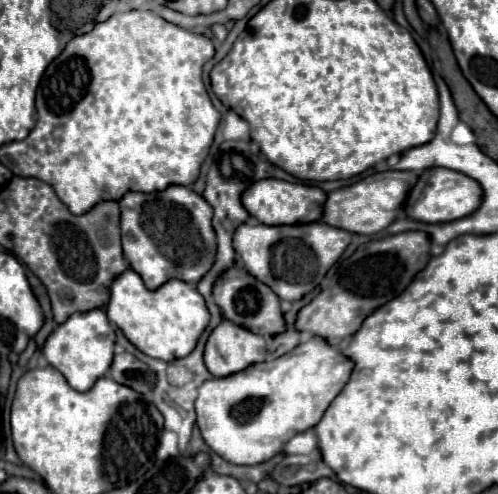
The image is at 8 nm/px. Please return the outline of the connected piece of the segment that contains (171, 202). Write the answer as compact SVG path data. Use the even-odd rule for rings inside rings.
M170 186L164 192L128 192L120 202L122 248L130 268L140 274L148 290L178 278L198 284L216 258L212 206L188 186Z

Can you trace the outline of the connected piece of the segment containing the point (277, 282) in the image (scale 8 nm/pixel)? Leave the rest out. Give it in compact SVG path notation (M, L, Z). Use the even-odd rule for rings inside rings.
M324 222L294 224L294 226L266 226L266 224L242 224L234 234L234 250L242 258L244 268L260 282L266 282L280 300L300 300L312 292L330 266L342 256L350 244L350 232L326 226Z

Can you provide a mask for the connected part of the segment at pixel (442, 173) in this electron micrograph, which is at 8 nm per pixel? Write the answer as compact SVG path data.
M430 168L424 170L420 176L420 186L416 190L416 206L408 208L406 214L420 220L420 222L450 222L464 218L466 214L472 214L478 208L478 202L482 202L482 188L474 178L466 178L466 174L458 174L456 170L446 168Z

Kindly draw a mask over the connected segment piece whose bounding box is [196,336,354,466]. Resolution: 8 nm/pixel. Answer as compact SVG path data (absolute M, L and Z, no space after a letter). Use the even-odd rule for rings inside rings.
M312 336L276 360L252 364L228 378L204 382L196 398L196 424L210 450L230 464L262 464L280 454L292 436L320 422L330 402L350 380L352 368L354 362L350 358L322 342L322 338Z

